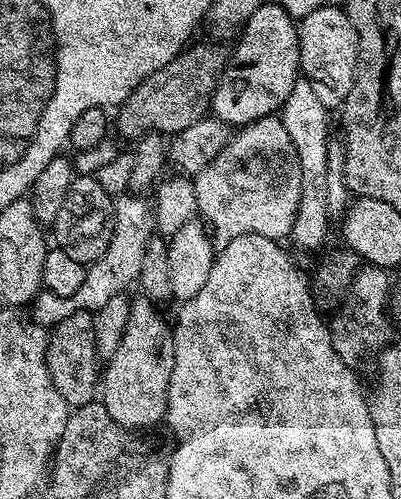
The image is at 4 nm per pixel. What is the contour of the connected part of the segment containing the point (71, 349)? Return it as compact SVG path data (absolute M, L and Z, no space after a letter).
M74 312L50 329L47 338L47 369L49 378L68 406L89 404L96 399L101 384L101 357L94 341L94 315Z

